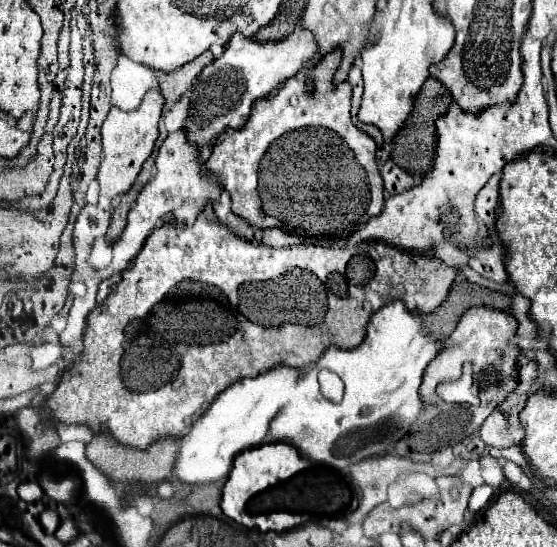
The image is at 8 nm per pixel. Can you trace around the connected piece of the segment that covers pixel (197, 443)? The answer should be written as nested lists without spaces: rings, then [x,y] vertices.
[[[272,367],[256,377],[240,379],[218,395],[208,413],[196,421],[180,443],[174,475],[184,483],[212,483],[228,477],[234,457],[248,447],[258,447],[268,439],[272,419],[292,401],[292,389],[302,379],[302,371],[294,367]]]

